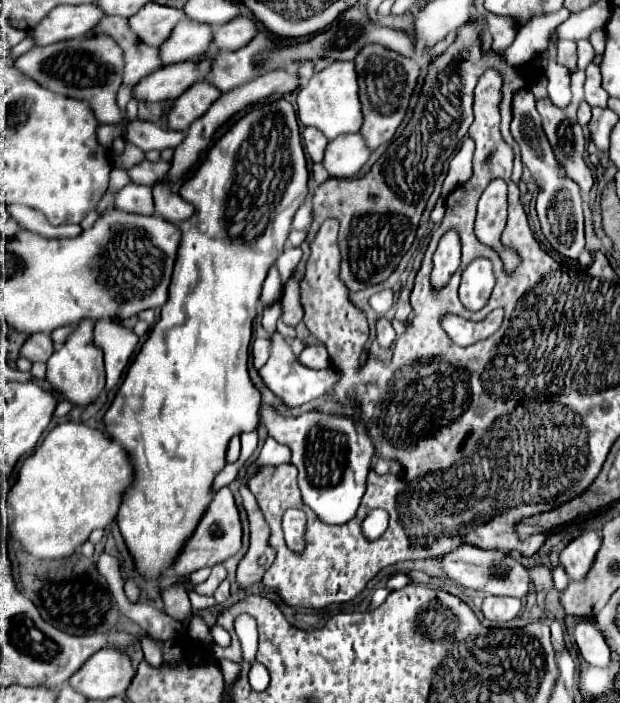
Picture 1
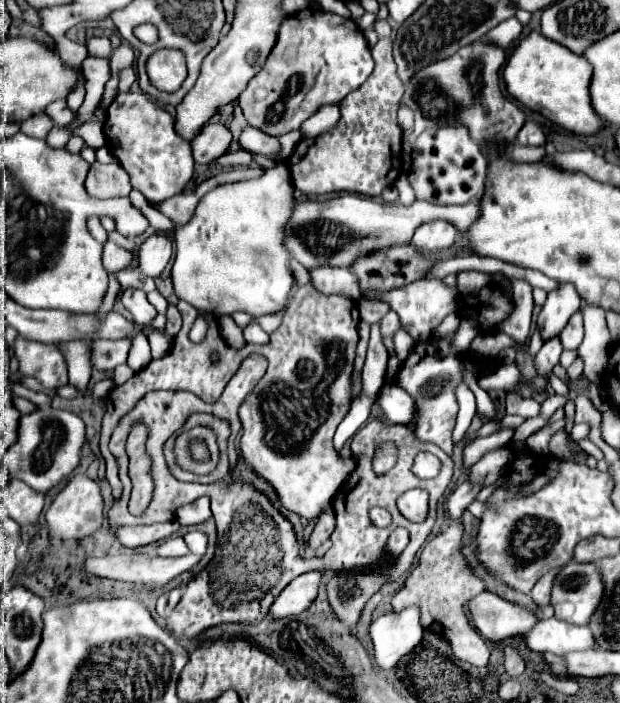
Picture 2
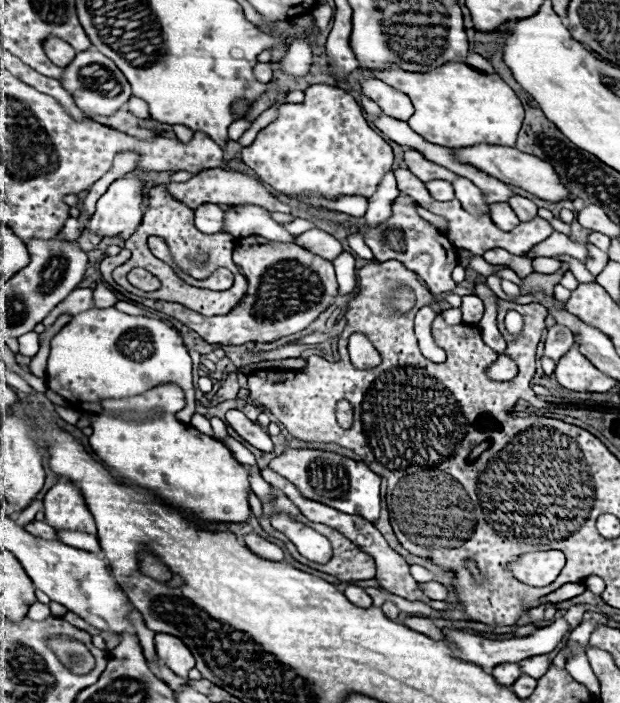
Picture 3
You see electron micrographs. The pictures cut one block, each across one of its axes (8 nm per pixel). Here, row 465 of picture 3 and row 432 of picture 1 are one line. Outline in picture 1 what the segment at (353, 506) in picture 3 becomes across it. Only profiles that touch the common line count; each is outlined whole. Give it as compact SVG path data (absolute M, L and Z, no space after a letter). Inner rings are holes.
M268 406L262 410L262 418L270 436L292 452L290 462L298 468L302 502L324 524L346 524L352 520L360 506L360 498L364 496L366 474L374 456L374 446L364 424L318 412L308 412L298 418L282 418Z

